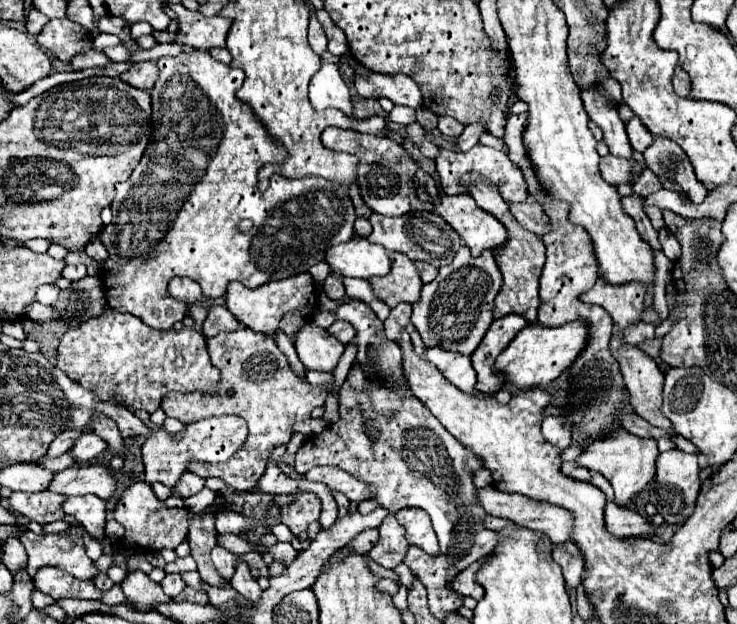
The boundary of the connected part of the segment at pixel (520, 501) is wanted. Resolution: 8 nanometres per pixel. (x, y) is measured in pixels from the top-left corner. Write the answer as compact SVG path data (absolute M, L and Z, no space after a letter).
M492 486L478 490L478 502L480 502L480 506L484 508L486 514L512 520L512 522L516 522L516 524L522 526L522 528L538 530L538 532L546 534L554 544L566 542L566 540L570 538L570 534L572 534L572 522L574 522L574 518L570 516L570 512L566 512L566 510L562 510L562 508L558 508L558 506L540 504L540 502L528 500L528 498L524 498L524 496L520 496L520 494L506 494L506 492L500 492L500 490L492 488Z

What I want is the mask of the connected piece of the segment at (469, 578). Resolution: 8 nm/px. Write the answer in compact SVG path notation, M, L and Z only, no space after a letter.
M480 560L470 564L466 570L462 570L460 574L454 576L454 582L452 582L452 590L462 594L462 596L470 596L474 600L482 600L484 596L484 588L476 582L476 572L480 568Z

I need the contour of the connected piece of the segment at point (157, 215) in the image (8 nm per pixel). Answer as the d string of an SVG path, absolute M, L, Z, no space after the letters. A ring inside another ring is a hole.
M192 50L190 54L182 52L174 58L160 58L158 60L158 70L160 76L154 82L154 88L150 90L152 96L152 134L150 134L150 142L148 142L148 150L142 156L140 164L134 168L134 172L130 174L130 178L126 182L118 182L116 186L116 198L112 202L112 222L108 226L104 226L100 230L100 240L106 246L110 258L106 262L102 262L102 282L106 288L106 296L108 296L108 304L110 308L118 310L118 312L130 312L136 318L140 318L144 324L156 328L156 330L168 330L174 326L174 322L184 320L186 312L188 312L188 304L182 300L176 300L168 294L168 282L174 276L190 276L192 280L196 280L200 284L200 288L204 288L204 294L210 298L220 298L226 294L226 286L234 280L242 282L248 288L256 288L262 286L270 280L282 280L282 278L290 278L296 276L300 272L308 272L310 266L318 264L324 260L324 254L330 246L336 246L340 242L348 242L354 238L354 206L352 200L348 196L348 188L346 186L338 186L338 182L328 182L324 178L318 176L306 176L300 180L288 180L282 178L278 174L274 174L270 178L270 186L260 192L258 190L258 170L266 164L282 164L286 160L286 148L282 146L282 142L278 142L264 126L262 120L250 110L250 106L246 106L246 102L236 98L236 90L242 86L244 82L244 72L242 70L234 70L218 60L214 60L206 50ZM240 220L252 220L254 226L248 232L240 232L238 230L238 222Z

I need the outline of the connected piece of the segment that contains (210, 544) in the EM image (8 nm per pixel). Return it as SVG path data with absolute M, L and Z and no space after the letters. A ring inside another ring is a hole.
M200 512L192 514L192 526L188 532L188 542L192 548L192 556L198 564L198 572L204 582L214 588L224 588L226 582L220 578L216 568L210 560L210 550L216 546L216 530L214 530L214 516Z

